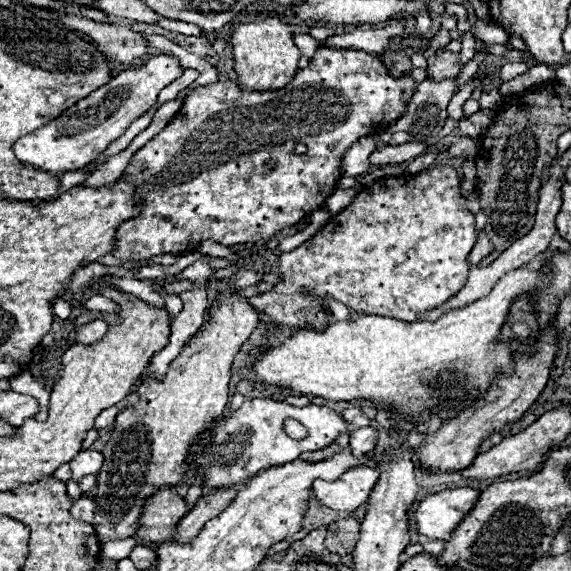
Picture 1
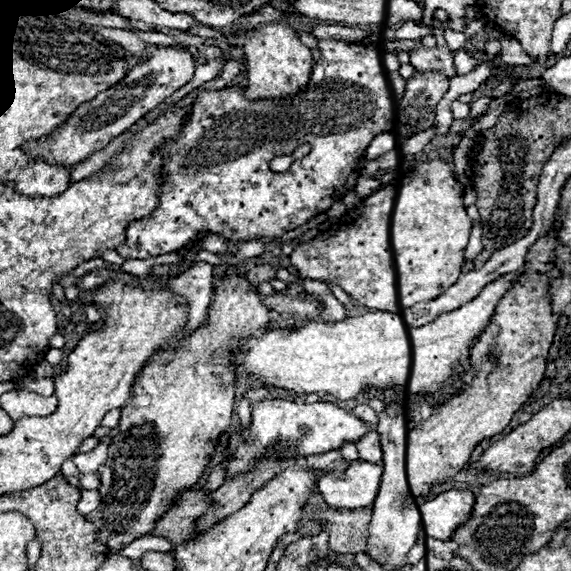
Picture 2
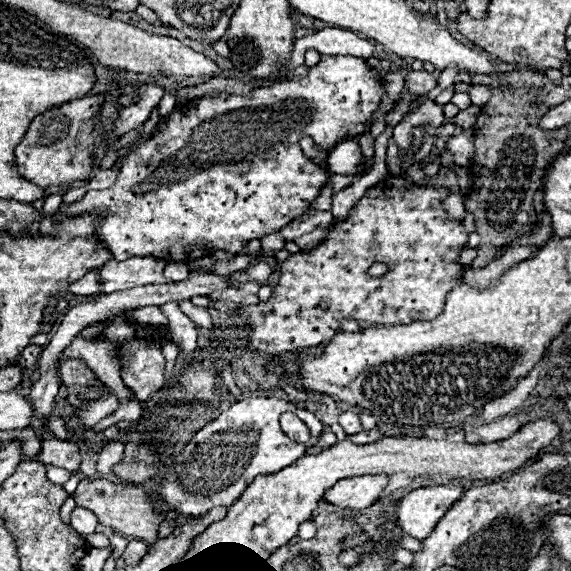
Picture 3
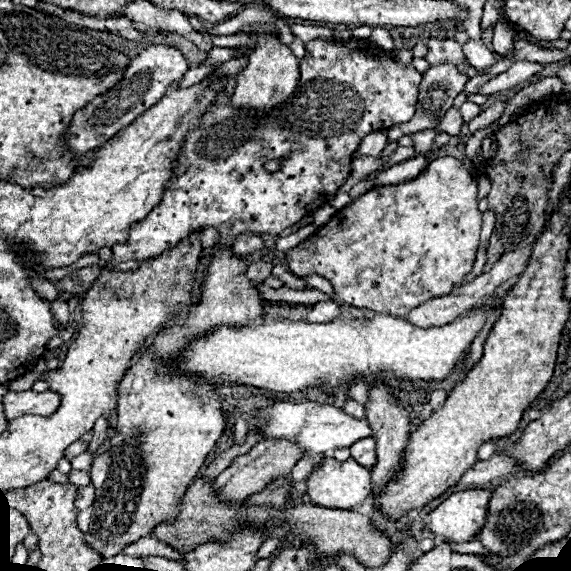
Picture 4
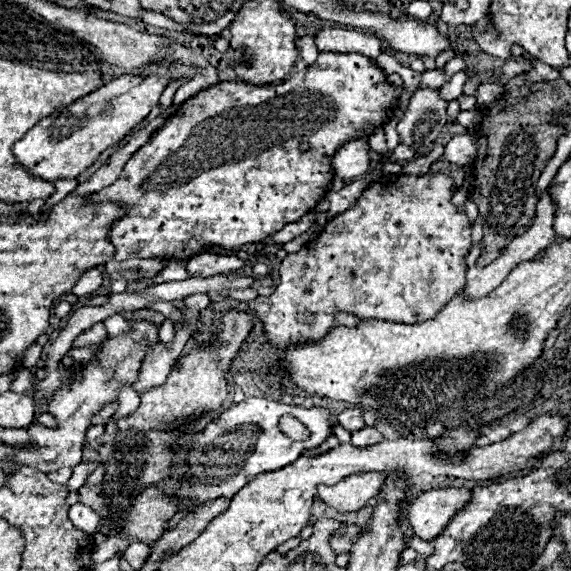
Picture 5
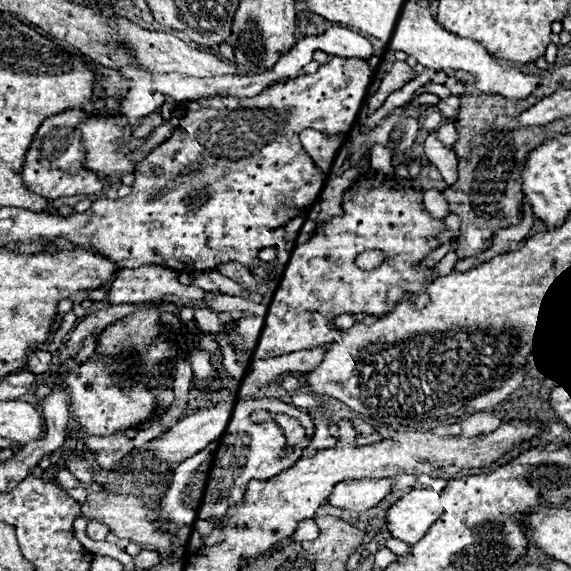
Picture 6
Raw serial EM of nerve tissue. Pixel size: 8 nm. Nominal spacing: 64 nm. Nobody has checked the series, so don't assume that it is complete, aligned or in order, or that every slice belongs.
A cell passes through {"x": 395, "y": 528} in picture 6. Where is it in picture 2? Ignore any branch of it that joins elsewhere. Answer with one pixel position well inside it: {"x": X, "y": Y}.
{"x": 436, "y": 519}

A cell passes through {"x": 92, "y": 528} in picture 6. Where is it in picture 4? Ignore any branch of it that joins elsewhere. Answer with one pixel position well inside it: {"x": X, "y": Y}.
{"x": 86, "y": 496}

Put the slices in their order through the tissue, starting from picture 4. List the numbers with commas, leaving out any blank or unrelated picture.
4, 2, 1, 5, 3, 6

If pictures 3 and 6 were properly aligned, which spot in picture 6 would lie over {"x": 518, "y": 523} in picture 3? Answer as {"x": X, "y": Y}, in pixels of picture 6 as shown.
{"x": 510, "y": 516}

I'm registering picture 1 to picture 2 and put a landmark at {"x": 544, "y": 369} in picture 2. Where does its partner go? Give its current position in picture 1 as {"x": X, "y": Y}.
{"x": 553, "y": 368}

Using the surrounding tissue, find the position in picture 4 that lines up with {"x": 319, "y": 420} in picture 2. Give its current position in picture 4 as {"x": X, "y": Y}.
{"x": 310, "y": 421}

